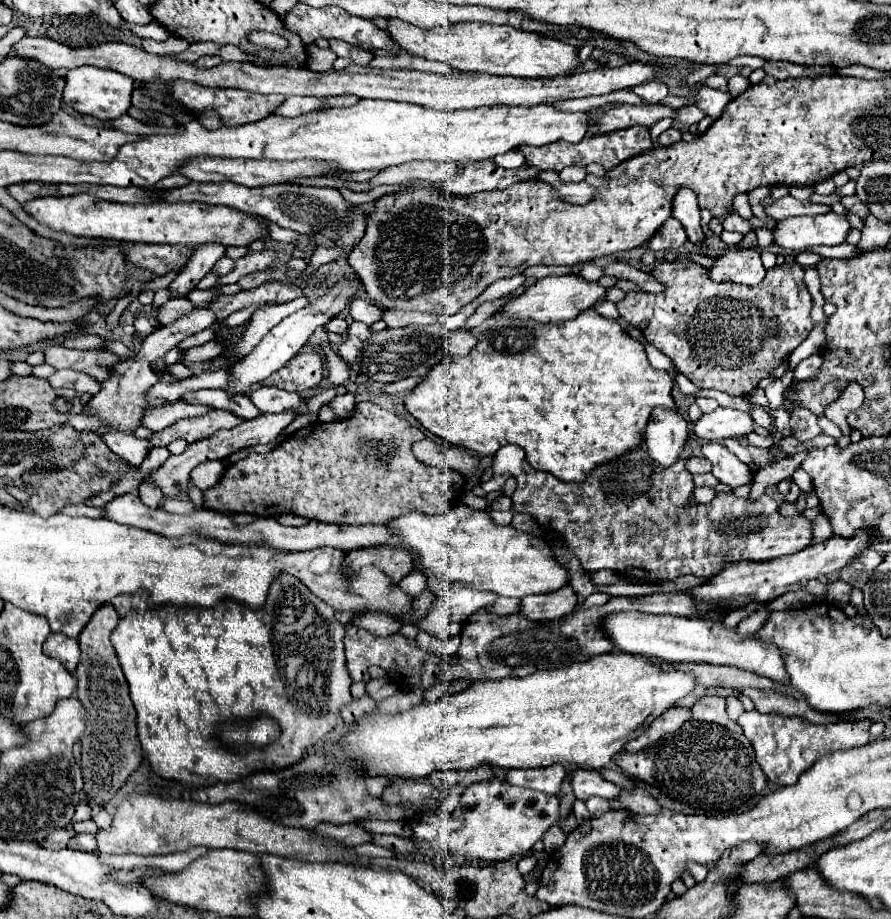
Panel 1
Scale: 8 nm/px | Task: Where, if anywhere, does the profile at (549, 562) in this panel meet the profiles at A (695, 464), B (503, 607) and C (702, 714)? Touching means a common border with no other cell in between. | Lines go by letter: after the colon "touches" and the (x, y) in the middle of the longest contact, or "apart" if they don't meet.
A: apart
B: touches (509, 597)
C: apart

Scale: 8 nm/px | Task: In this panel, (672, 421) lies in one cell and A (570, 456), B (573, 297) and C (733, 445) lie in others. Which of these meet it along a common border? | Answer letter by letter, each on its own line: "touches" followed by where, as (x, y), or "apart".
A: touches (649, 418)
B: apart
C: apart

